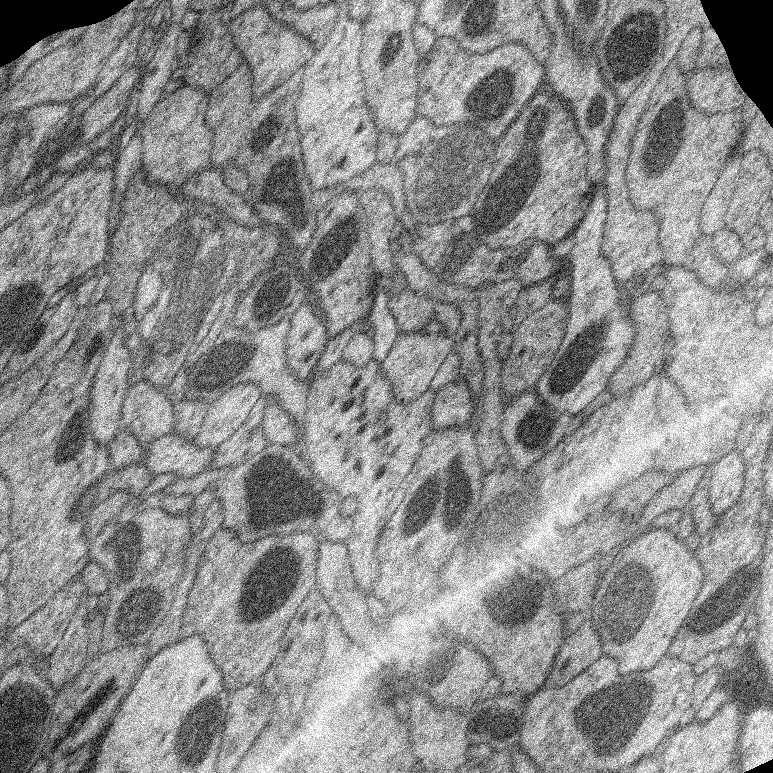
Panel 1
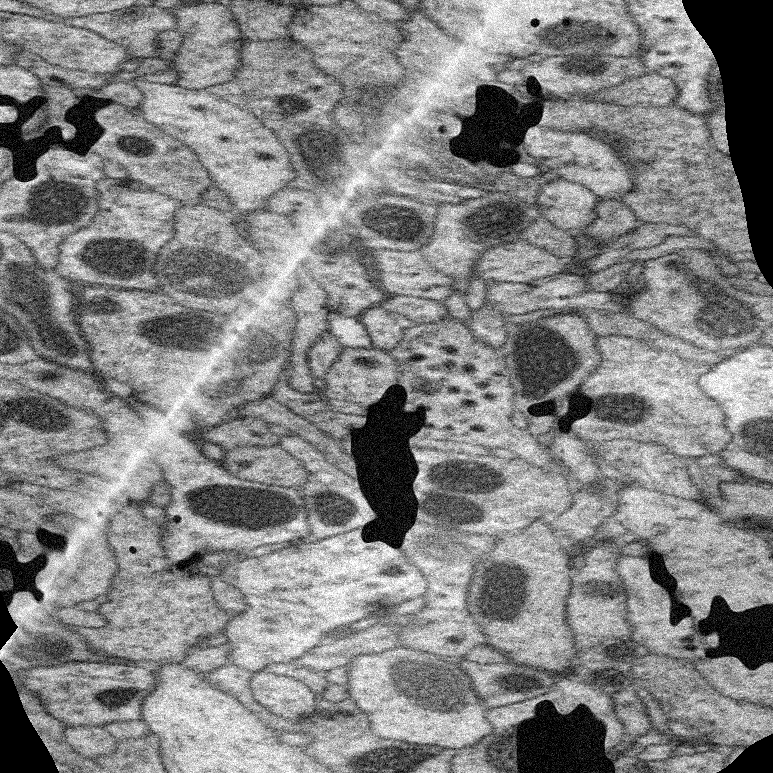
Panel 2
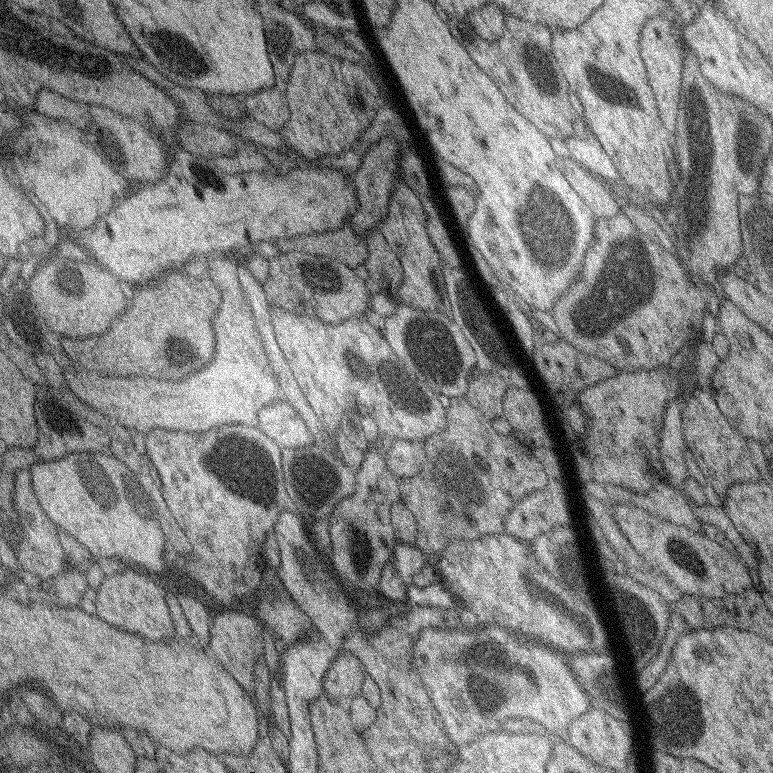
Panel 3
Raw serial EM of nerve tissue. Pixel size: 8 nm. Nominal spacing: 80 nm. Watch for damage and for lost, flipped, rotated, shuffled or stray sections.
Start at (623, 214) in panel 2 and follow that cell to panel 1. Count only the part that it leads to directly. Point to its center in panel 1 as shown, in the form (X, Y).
(124, 449)

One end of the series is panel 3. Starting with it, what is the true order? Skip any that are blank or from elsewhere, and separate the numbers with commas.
3, 2, 1

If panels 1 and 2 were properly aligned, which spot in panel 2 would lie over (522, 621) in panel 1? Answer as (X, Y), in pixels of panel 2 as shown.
(510, 619)

